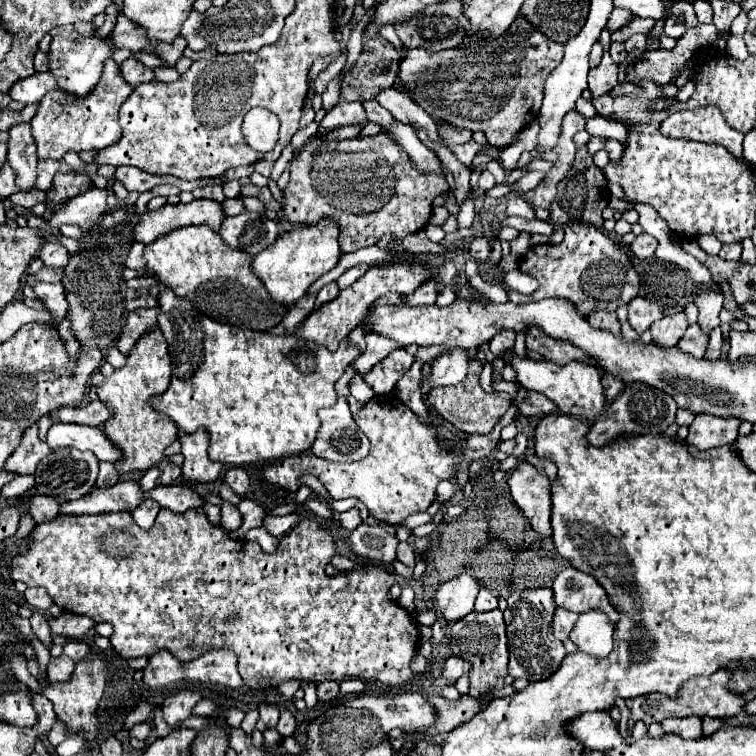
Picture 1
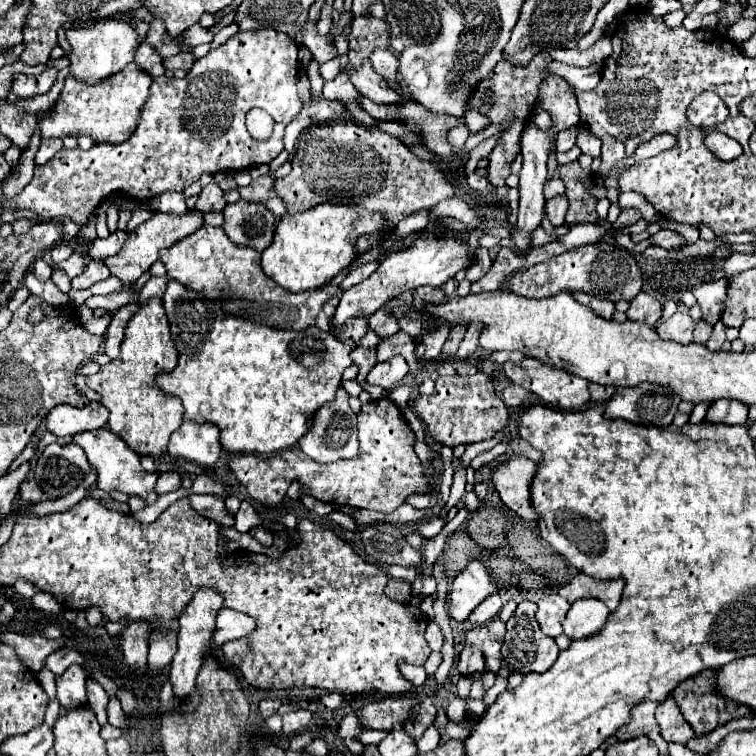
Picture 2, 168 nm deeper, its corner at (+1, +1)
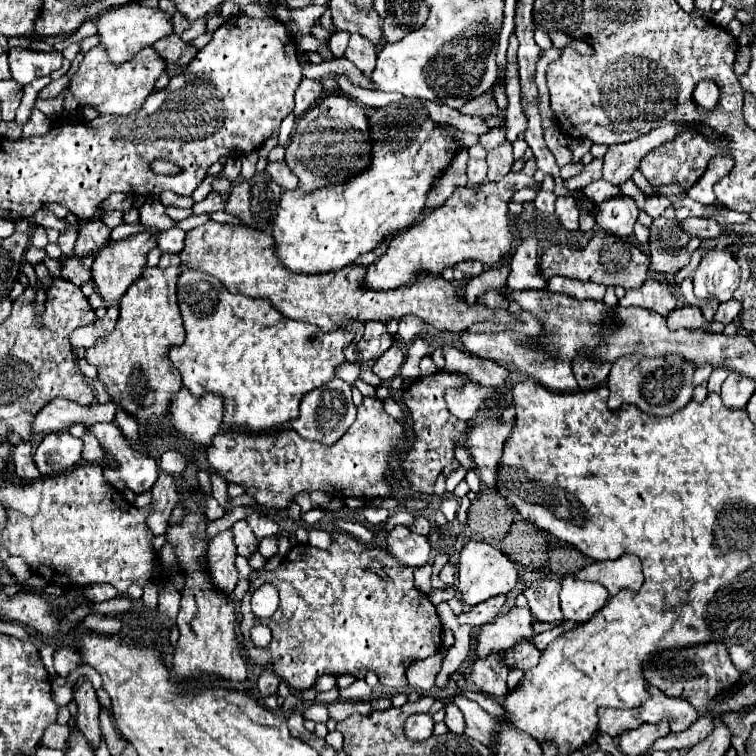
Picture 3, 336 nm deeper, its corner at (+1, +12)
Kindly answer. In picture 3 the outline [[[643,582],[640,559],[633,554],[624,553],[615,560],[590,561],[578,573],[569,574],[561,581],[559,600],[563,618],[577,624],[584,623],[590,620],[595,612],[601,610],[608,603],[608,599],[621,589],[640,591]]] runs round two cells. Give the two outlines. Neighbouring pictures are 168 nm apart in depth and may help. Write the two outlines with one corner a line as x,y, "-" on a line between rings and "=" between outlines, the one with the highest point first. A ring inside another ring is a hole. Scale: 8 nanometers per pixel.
627,553
615,560
590,561
575,577
580,581
602,584
611,596
621,589
640,591
644,582
640,559
=
567,575
561,583
561,612
564,619
572,620
573,623
580,624
590,620
611,598
602,584
577,580
575,575

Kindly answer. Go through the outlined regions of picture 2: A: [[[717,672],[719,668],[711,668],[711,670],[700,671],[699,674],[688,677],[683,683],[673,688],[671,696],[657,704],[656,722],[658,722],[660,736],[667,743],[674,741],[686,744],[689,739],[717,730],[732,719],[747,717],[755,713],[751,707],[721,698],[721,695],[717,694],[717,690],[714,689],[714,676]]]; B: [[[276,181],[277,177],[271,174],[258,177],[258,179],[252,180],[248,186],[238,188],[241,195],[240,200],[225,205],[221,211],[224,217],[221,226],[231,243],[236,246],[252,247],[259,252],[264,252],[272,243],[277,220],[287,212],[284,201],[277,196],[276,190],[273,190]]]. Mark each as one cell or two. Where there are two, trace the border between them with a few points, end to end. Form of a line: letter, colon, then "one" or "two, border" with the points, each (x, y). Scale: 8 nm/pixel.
A: two, border (670, 696), (674, 699), (677, 709), (690, 725), (695, 735)
B: two, border (241, 199), (261, 202), (277, 219)

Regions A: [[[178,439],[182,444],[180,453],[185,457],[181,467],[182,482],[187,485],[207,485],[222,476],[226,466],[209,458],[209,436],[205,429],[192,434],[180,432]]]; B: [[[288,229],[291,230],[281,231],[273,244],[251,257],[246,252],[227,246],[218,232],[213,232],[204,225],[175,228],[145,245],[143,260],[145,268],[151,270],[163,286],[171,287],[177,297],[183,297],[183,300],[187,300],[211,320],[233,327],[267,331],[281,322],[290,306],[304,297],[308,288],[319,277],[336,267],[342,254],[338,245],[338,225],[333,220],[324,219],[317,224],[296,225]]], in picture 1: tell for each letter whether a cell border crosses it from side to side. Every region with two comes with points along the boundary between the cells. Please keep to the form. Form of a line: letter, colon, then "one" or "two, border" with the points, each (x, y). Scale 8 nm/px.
A: one
B: two, border (253, 257), (250, 267), (254, 275), (264, 286), (268, 295), (274, 301), (289, 307)

